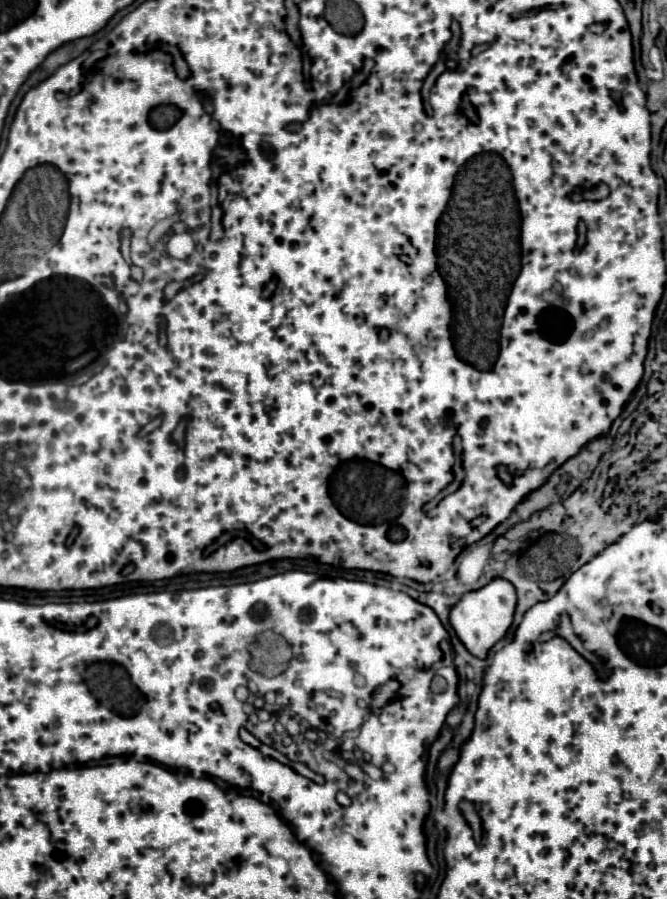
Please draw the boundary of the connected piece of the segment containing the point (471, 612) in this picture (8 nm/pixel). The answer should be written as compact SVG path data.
M491 580L483 588L463 594L453 604L453 608L449 612L449 624L453 626L459 640L465 644L465 648L473 656L485 658L489 648L505 636L507 628L513 622L513 612L515 612L515 588L513 588L513 584L507 584L507 580Z

